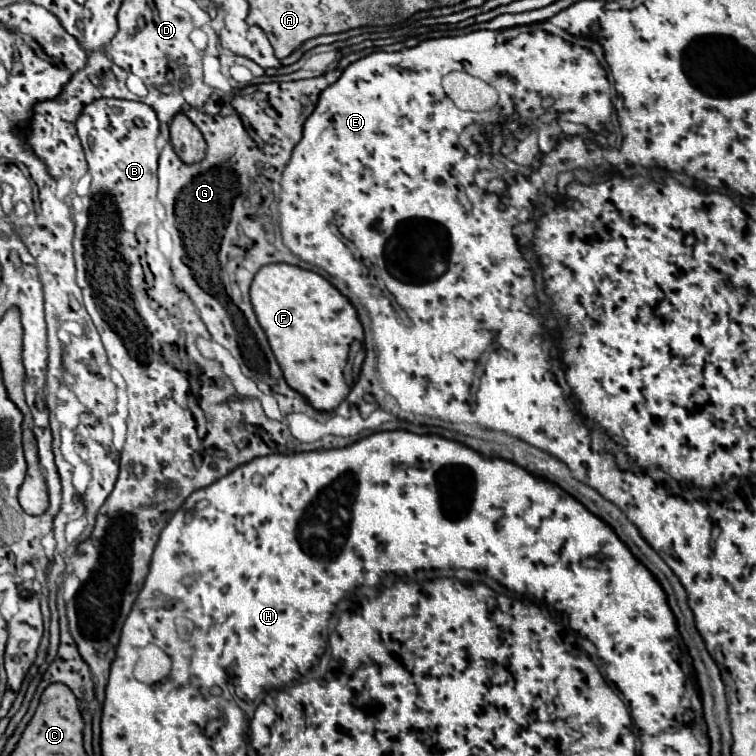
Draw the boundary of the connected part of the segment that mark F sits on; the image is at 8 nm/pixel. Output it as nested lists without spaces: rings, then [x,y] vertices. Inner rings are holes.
[[[286,263],[264,265],[250,287],[250,301],[258,323],[262,325],[268,343],[274,351],[274,357],[284,373],[286,383],[298,391],[316,411],[334,411],[350,393],[350,385],[344,377],[344,367],[348,363],[348,353],[352,341],[364,341],[364,331],[358,321],[358,315],[350,301],[324,277],[312,271],[304,271]]]

